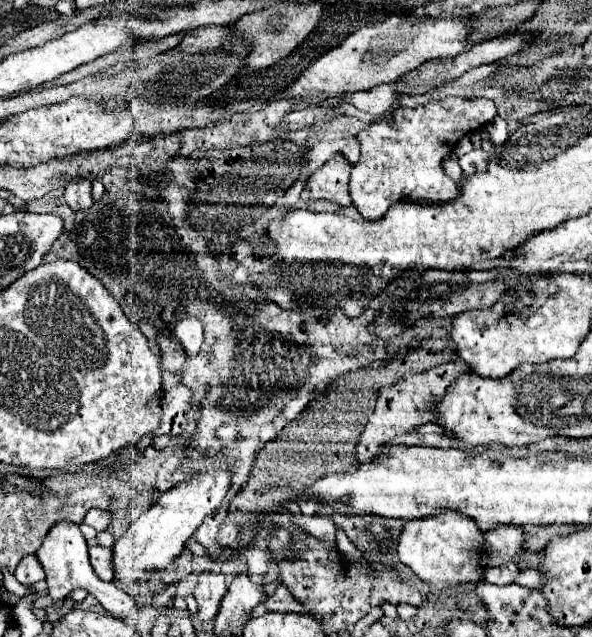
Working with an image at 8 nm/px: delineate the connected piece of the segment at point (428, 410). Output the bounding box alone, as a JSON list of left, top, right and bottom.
[357,358,471,462]

